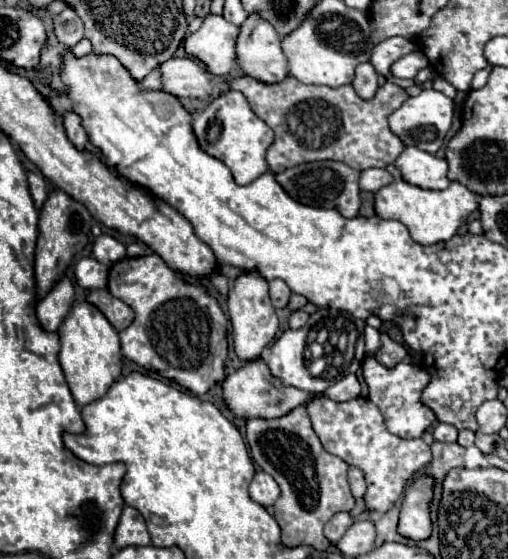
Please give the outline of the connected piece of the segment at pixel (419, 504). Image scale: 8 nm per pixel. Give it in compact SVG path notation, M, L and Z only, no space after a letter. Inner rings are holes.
M423 476L415 480L407 492L401 506L399 518L399 534L411 540L429 538L431 520L429 520L429 502L433 496L433 480Z

